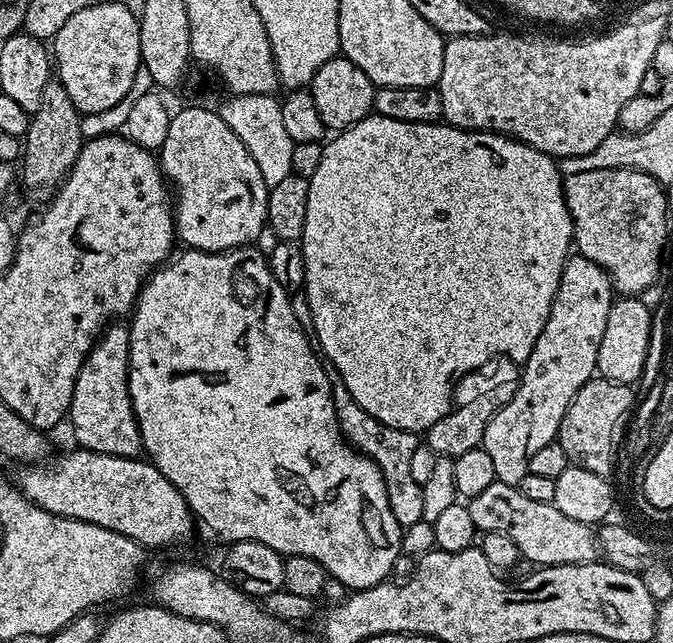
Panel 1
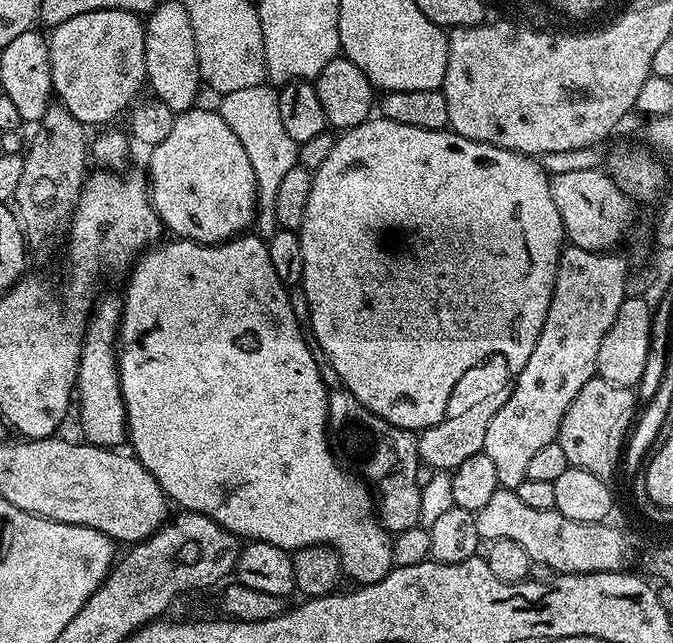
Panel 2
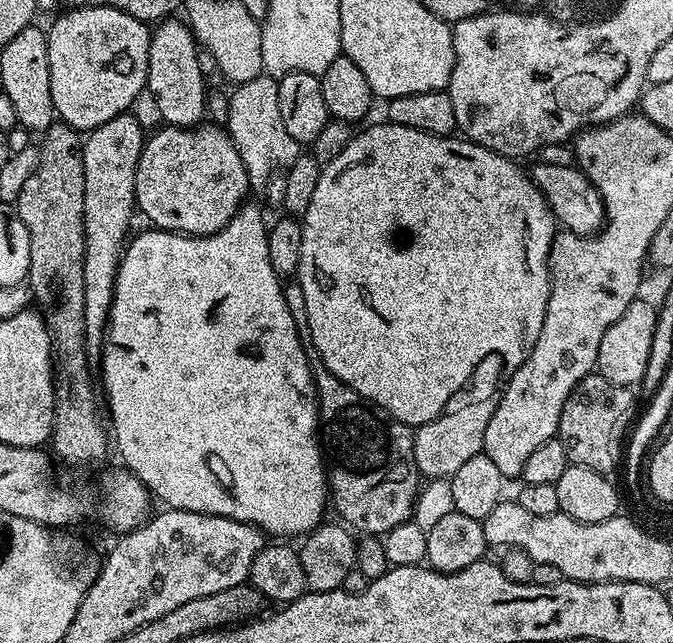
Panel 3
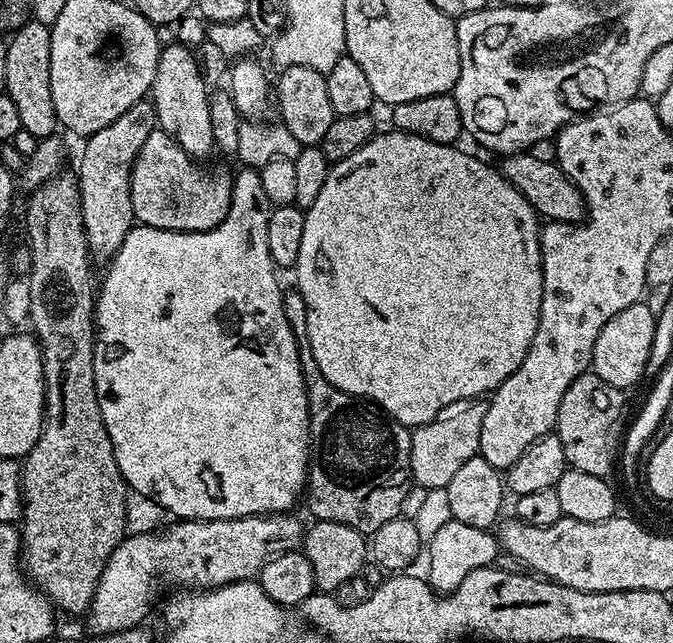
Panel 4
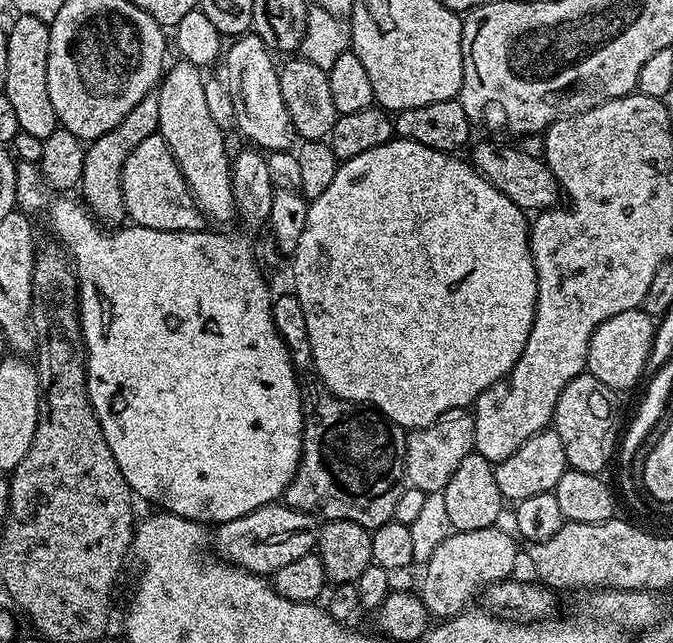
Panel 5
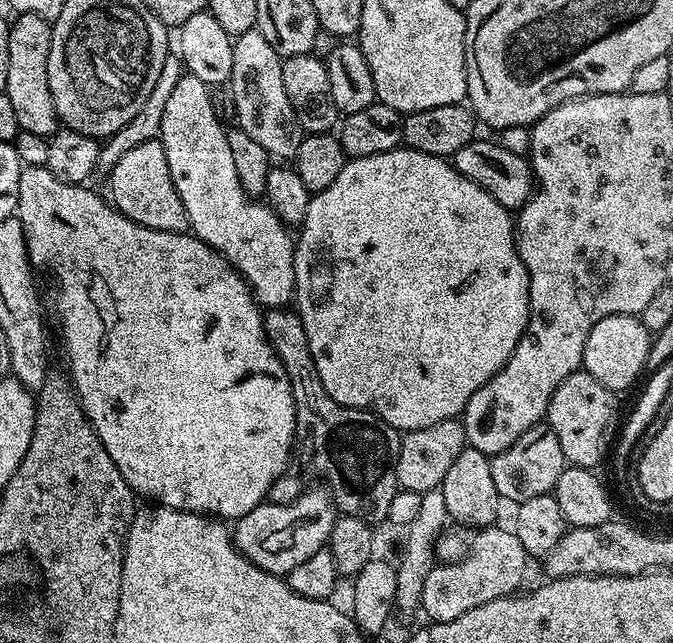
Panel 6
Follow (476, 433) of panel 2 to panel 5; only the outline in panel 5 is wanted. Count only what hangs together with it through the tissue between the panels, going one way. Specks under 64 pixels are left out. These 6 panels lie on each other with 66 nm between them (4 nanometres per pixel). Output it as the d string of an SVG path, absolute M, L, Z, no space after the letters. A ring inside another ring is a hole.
M455 408L442 414L430 426L414 428L408 432L406 454L404 455L404 475L420 494L443 492L446 482L450 482L454 470L475 449L474 415L468 408Z

